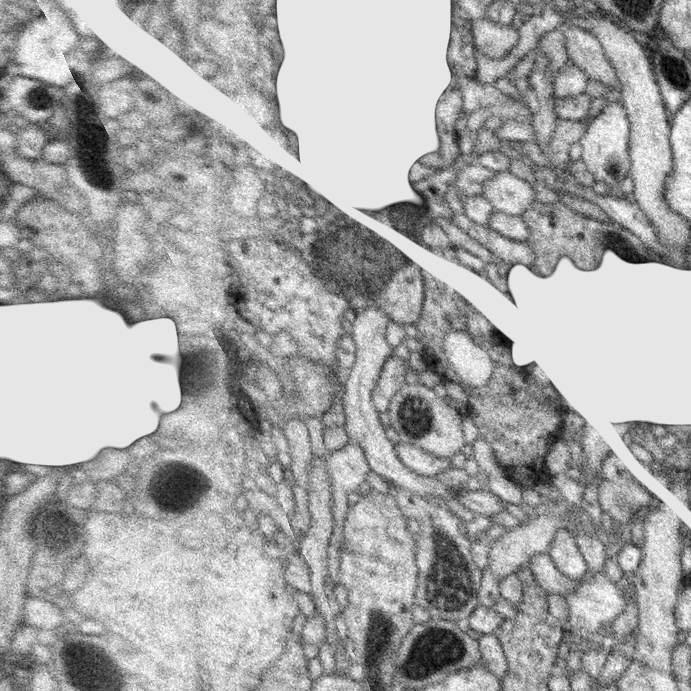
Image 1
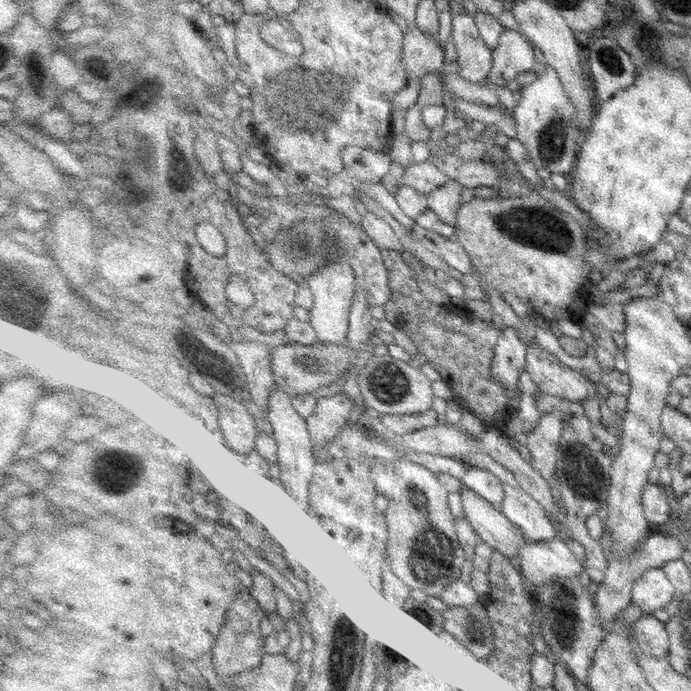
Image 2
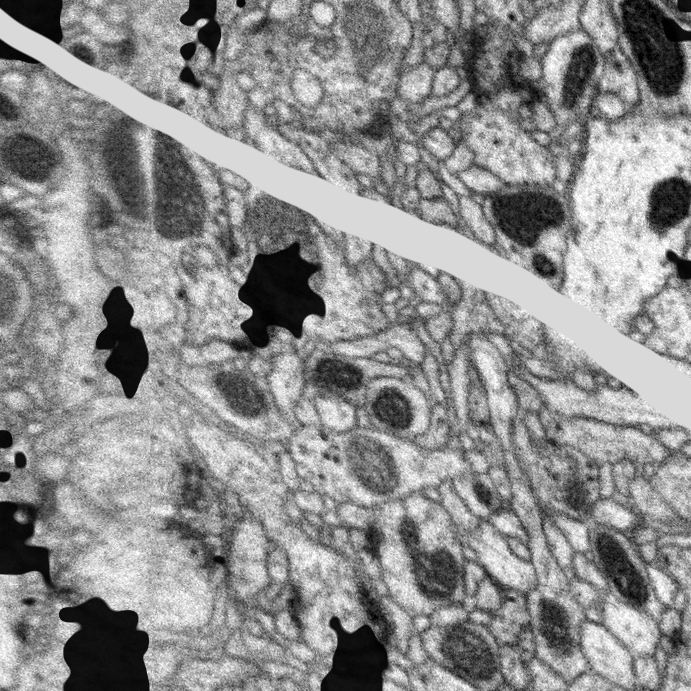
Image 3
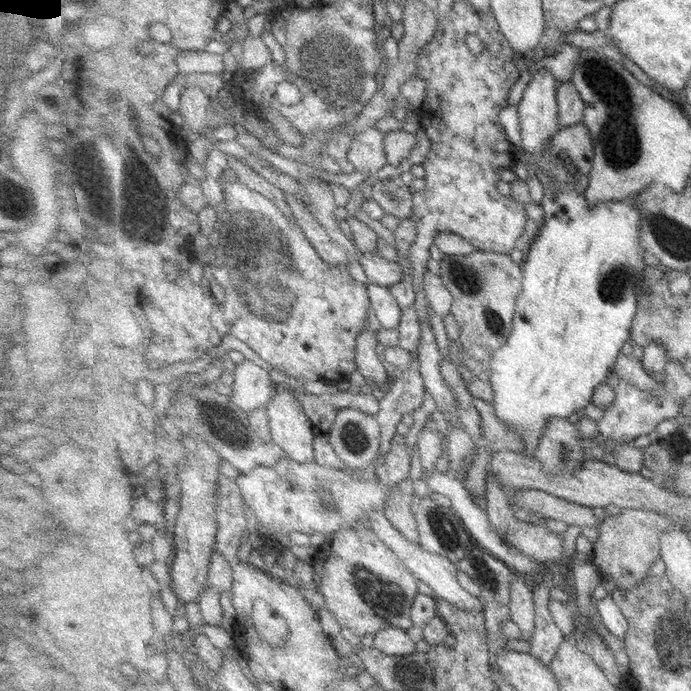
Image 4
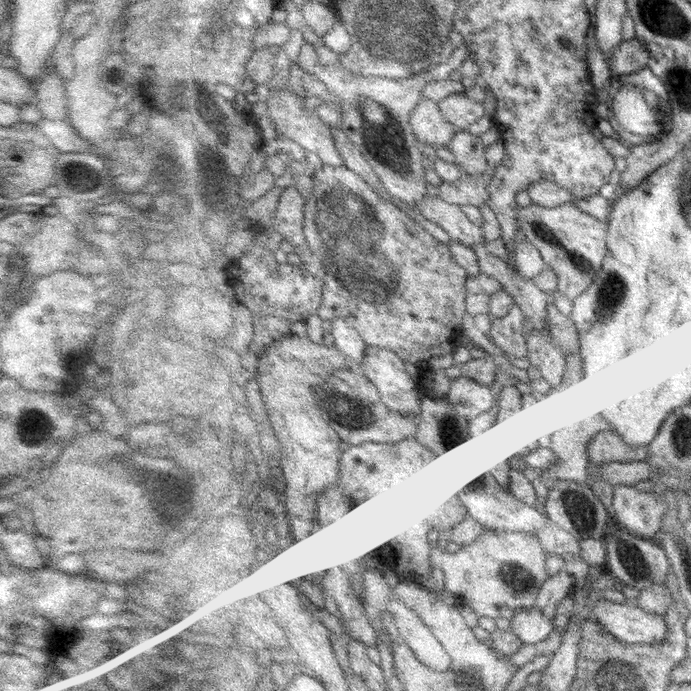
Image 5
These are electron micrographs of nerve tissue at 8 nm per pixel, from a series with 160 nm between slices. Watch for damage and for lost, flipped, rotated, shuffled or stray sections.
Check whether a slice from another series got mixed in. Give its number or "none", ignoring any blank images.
none

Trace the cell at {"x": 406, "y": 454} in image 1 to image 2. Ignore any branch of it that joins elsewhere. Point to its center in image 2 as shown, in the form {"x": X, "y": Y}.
{"x": 399, "y": 424}

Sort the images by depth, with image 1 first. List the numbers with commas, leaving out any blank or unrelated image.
1, 2, 3, 4, 5

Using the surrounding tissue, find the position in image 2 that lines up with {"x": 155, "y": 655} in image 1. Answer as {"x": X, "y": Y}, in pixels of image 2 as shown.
{"x": 103, "y": 638}

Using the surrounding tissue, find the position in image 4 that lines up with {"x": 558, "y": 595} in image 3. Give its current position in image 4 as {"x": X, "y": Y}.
{"x": 501, "y": 628}

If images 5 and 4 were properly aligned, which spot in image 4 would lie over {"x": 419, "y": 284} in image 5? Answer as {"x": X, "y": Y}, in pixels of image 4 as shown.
{"x": 328, "y": 314}

